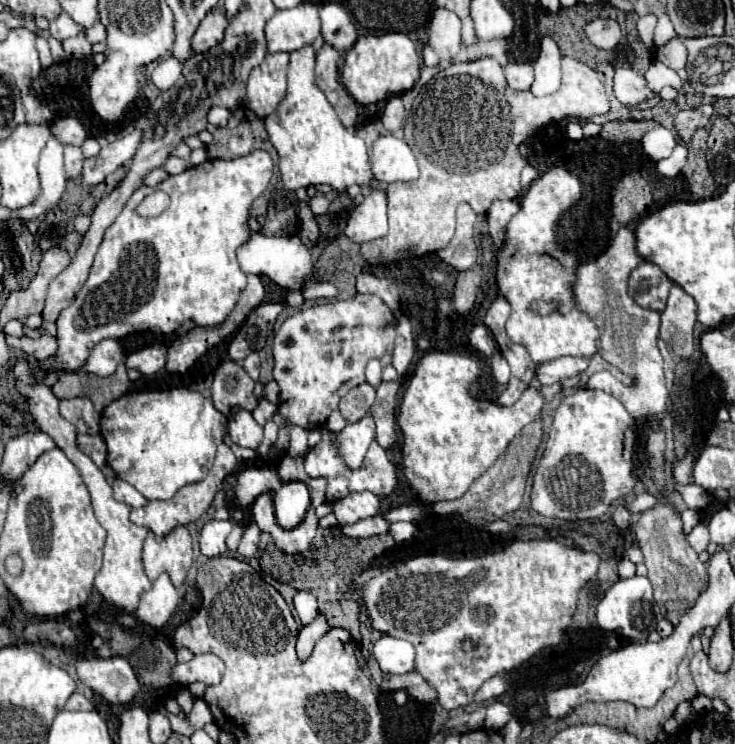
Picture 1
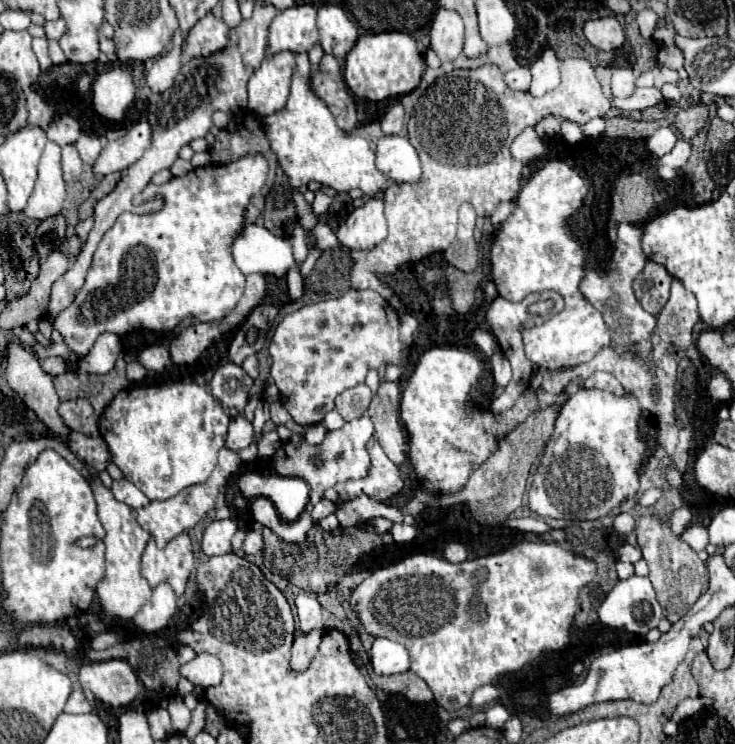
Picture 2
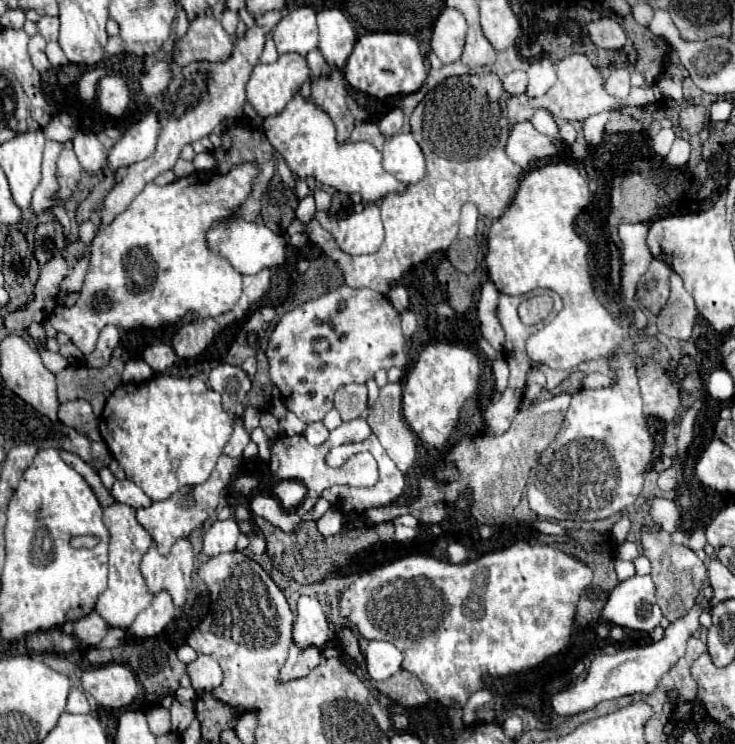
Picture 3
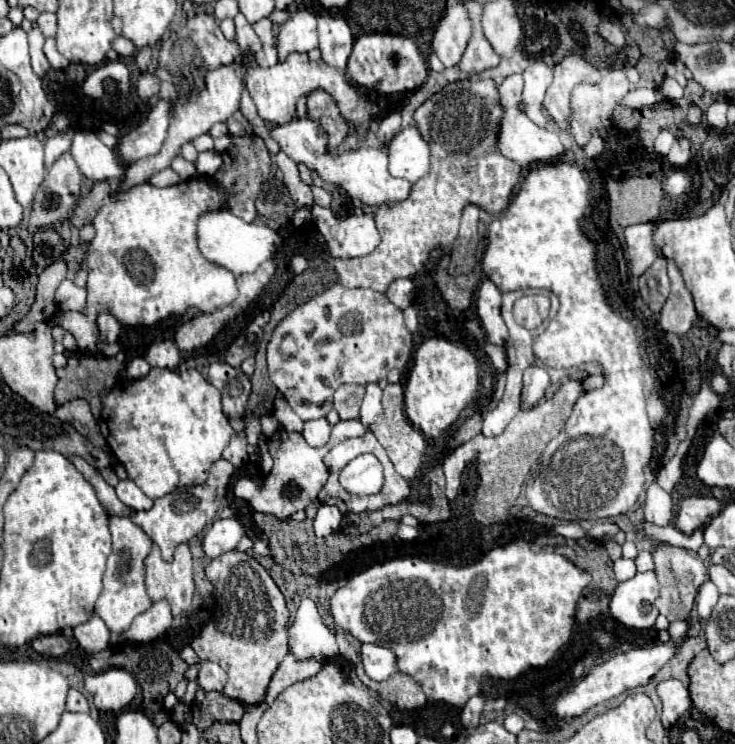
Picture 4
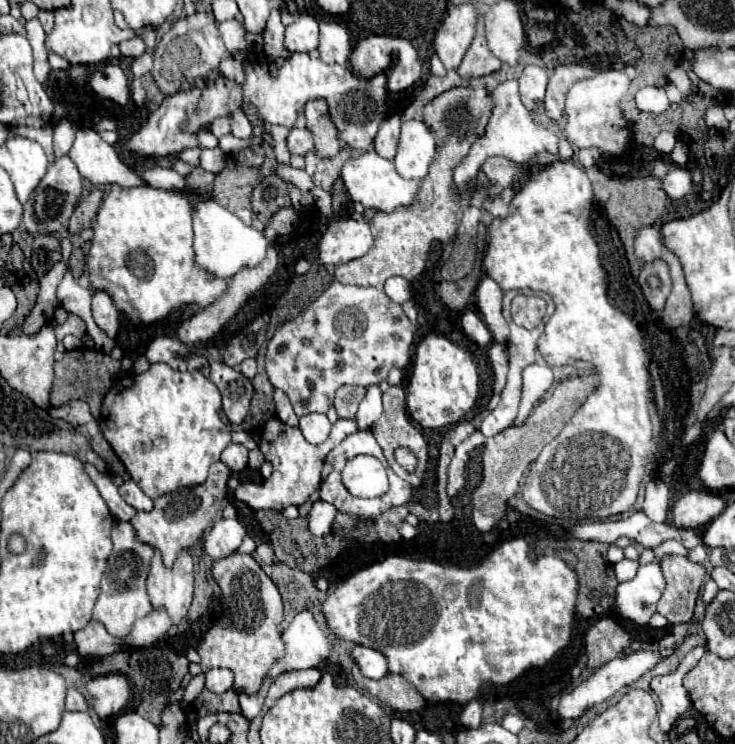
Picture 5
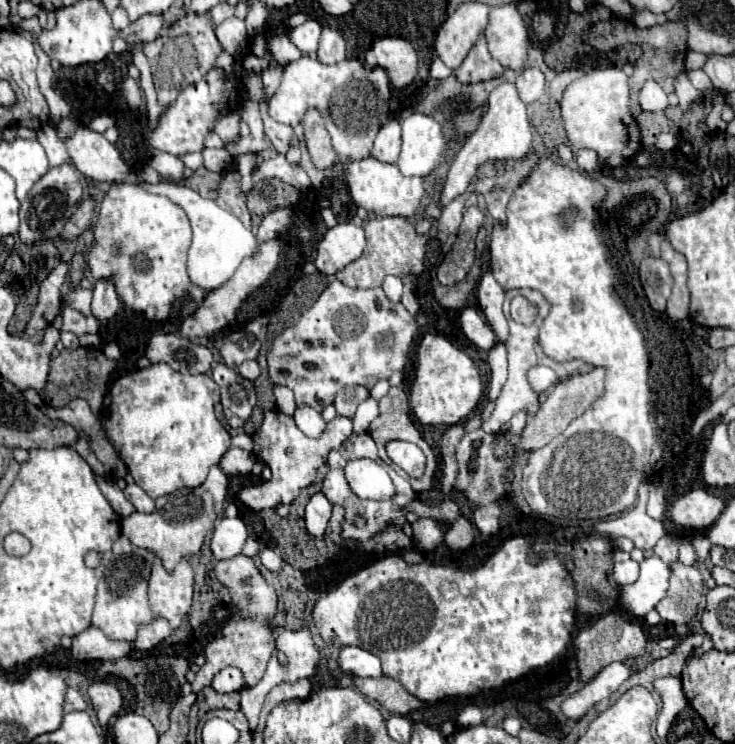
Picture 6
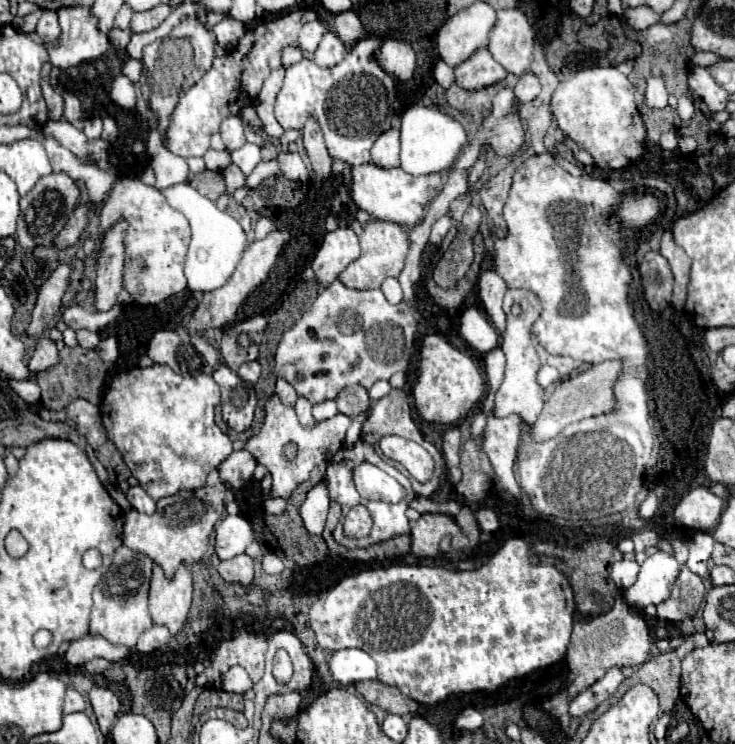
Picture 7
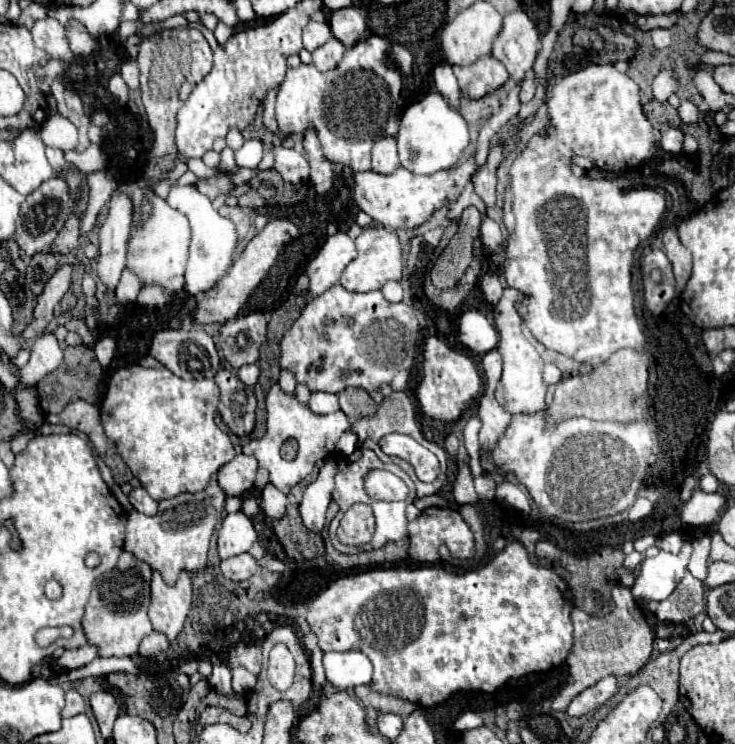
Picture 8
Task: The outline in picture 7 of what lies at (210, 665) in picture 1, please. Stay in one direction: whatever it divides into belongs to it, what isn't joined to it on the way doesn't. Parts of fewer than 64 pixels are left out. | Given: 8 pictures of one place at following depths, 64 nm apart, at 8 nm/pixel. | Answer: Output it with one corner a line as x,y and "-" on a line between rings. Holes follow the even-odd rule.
232,666
220,678
220,688
226,690
226,692
238,692
238,694
242,694
250,686
252,686
252,680
248,678
248,674
244,672
244,668
240,668
240,666

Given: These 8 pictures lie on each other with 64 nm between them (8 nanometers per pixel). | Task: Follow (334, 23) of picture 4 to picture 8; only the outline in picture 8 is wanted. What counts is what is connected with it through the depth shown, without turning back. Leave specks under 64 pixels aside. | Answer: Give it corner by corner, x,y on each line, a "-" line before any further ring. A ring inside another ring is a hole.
330,38
326,44
322,44
320,48
316,48
316,50
312,52
312,64
314,64
316,68
320,68
322,72
332,70
332,68
336,68
338,62
342,60
344,50
346,50
346,48
344,48
344,44
342,44
340,40

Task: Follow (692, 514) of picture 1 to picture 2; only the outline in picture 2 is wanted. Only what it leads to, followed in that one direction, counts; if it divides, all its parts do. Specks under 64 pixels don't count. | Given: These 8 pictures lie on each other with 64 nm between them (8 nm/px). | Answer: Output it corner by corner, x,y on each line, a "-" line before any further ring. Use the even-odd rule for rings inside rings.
688,506
680,508
680,510
674,510
674,514
670,516
670,526
676,534
682,534
690,524
692,524
694,516
692,516
692,510

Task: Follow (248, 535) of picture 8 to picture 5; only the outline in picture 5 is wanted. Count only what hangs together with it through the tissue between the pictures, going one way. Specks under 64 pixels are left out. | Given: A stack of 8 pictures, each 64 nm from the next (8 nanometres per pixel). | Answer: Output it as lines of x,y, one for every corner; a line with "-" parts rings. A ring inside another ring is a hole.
220,518
214,522
212,530
204,538
204,550
214,560
230,556
238,550
244,536
246,536
246,528
238,520

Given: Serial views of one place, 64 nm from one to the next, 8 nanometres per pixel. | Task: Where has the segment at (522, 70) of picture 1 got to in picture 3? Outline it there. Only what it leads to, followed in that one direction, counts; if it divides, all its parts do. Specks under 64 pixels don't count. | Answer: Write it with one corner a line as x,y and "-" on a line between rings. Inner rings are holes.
522,70
510,72
502,78
502,84
504,84
504,90
510,94
524,94
526,86
528,86
528,74

